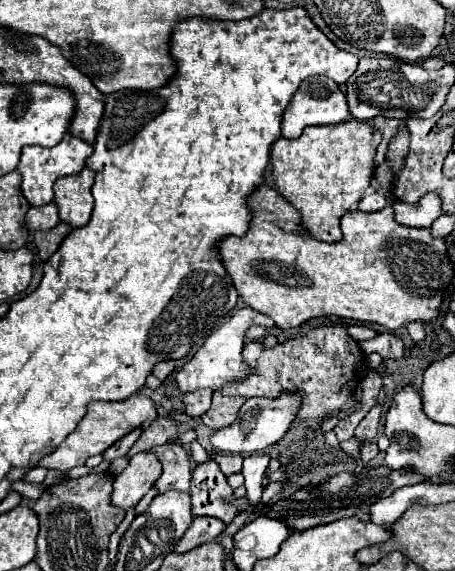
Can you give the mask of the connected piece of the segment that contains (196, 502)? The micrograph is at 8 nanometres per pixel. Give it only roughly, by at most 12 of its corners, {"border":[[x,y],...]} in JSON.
{"border":[[215,461],[191,479],[193,515],[231,523],[247,497],[235,499]]}

